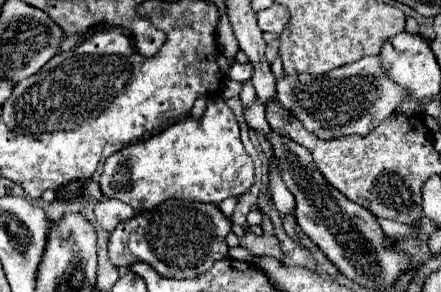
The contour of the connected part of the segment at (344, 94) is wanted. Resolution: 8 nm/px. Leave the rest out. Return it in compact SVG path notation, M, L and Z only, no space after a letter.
M279 56L271 64L273 74L277 76L277 96L279 100L295 112L295 116L305 124L305 128L317 134L323 140L331 140L337 136L359 134L365 136L371 132L383 118L391 116L397 104L403 102L407 96L405 88L399 88L379 66L379 56L367 56L359 62L341 66L339 70L331 70L323 76L313 74L297 74L297 76L283 76Z

